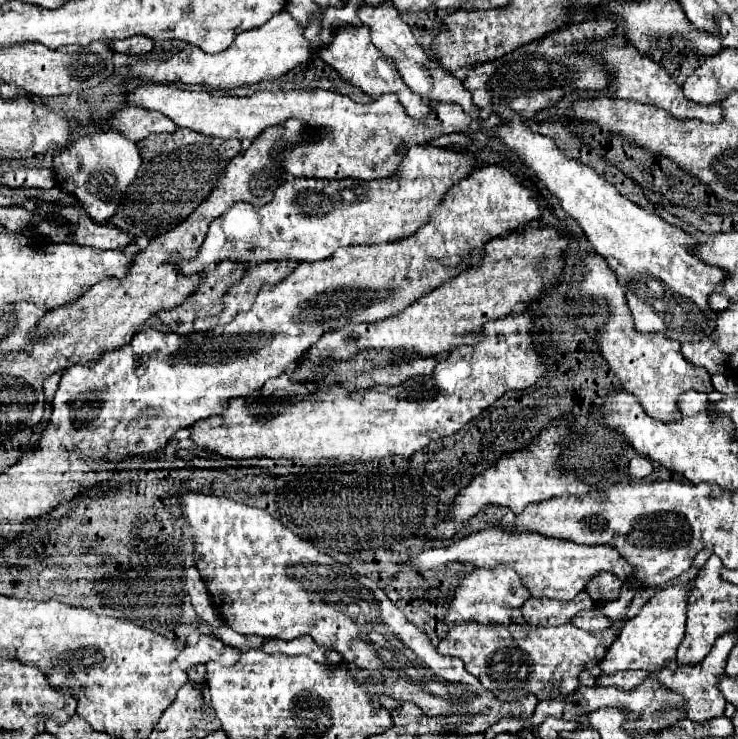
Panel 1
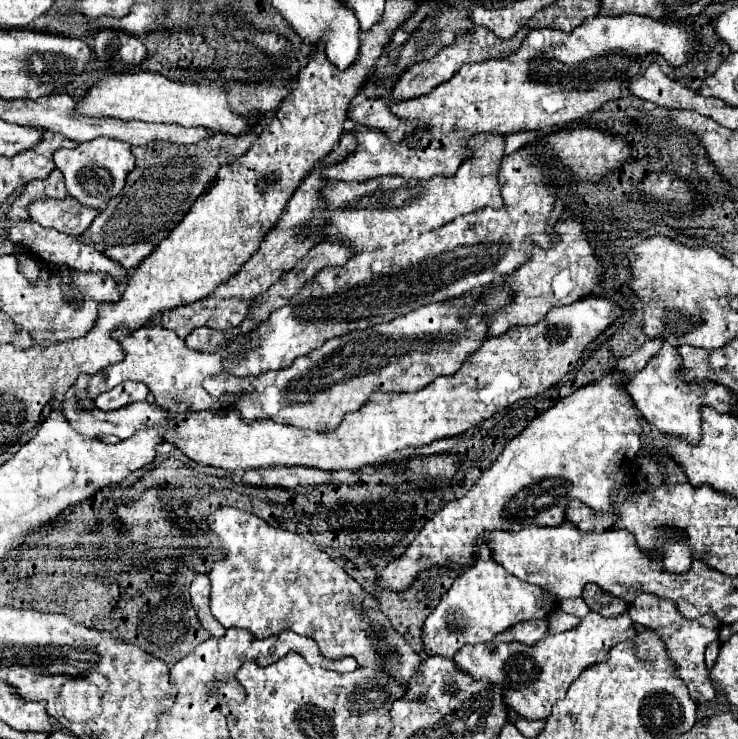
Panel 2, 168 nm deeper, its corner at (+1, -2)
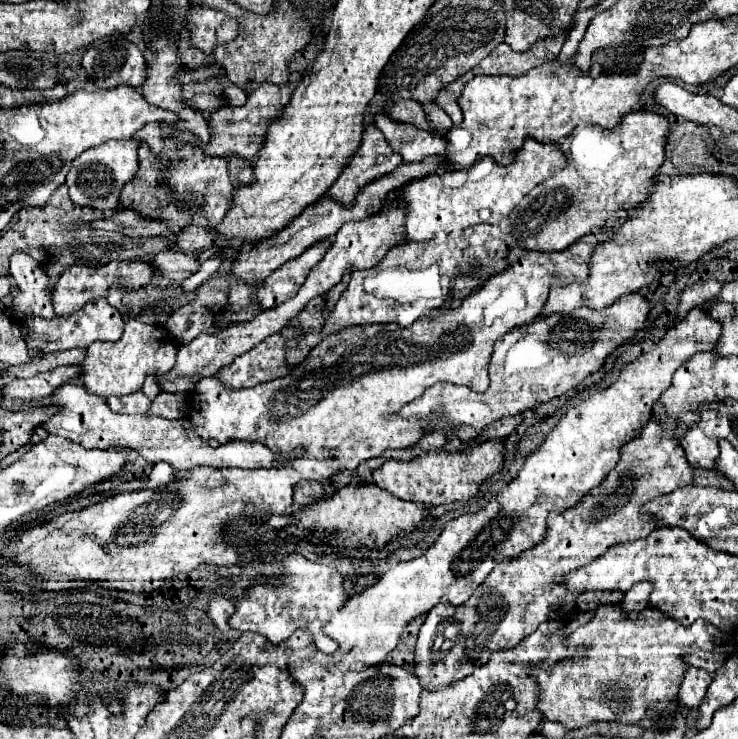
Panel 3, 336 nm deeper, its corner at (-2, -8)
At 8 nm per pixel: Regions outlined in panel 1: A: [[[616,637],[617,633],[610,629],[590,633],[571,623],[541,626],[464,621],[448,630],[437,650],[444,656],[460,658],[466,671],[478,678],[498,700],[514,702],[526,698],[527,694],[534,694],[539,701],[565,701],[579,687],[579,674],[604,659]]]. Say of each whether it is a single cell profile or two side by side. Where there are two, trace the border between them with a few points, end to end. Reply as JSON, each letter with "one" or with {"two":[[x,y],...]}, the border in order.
{"A":"one"}

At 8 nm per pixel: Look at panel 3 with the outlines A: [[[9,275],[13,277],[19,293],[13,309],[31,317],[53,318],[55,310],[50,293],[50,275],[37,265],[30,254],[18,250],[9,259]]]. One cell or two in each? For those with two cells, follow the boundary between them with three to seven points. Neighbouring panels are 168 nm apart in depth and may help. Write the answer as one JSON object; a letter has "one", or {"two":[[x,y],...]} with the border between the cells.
{"A":"one"}

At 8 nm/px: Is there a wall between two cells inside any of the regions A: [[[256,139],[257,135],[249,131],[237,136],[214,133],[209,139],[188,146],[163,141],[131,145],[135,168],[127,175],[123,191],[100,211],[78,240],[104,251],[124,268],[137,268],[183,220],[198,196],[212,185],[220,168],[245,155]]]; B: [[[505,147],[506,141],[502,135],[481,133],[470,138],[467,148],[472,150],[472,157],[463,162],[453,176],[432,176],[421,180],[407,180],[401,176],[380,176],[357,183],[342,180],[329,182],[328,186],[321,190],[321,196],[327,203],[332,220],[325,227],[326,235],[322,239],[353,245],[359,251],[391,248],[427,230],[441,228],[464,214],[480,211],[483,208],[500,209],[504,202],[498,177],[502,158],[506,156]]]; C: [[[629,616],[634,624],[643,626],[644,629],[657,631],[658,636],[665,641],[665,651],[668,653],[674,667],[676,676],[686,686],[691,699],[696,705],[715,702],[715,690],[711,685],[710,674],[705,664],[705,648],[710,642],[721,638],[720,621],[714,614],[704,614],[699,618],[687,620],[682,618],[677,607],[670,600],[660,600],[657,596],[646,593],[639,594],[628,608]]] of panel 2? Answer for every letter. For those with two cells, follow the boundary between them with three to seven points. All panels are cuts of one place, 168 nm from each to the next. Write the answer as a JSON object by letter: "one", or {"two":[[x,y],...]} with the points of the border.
{"A":{"two":[[155,245],[148,241],[140,241],[129,244],[115,244],[103,250]]},"B":"one","C":"one"}

